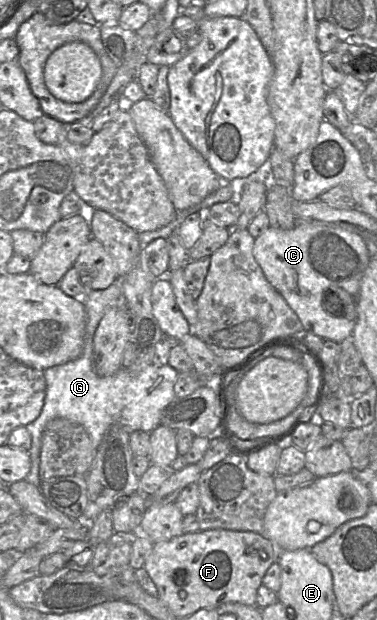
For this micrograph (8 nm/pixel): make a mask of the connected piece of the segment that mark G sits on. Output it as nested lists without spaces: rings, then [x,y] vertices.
[[[120,281],[106,289],[88,291],[82,298],[86,309],[86,327],[82,354],[65,364],[50,367],[44,371],[46,393],[39,416],[25,427],[32,443],[29,449],[31,469],[26,481],[39,486],[40,452],[42,435],[47,423],[55,418],[66,418],[82,425],[91,437],[95,447],[99,445],[107,428],[112,424],[121,425],[129,434],[136,430],[148,433],[161,423],[164,409],[176,399],[174,385],[178,372],[169,364],[148,365],[138,375],[131,375],[120,368],[111,376],[100,377],[93,367],[93,338],[97,326],[107,309],[123,302]]]

